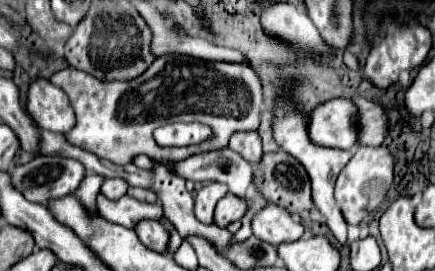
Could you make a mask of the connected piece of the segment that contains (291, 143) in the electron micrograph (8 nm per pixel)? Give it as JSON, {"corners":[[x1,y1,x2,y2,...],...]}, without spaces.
{"corners":[[280,92,278,96,274,96,274,122,272,122,272,134,276,144,280,146,280,150,286,150,288,154,292,154,298,162,302,162,302,166,308,170,310,174,310,182,312,182,312,196,314,196,314,204,316,208,326,216,328,220,328,228,332,230,332,234,338,238,340,244,346,244,346,220,334,200,334,184,336,178,340,174,340,170,348,164,348,160,352,158,350,150,338,150,338,148,326,148,326,146,316,146,310,136,308,136,308,110,298,108,296,100,288,94,288,92]]}

